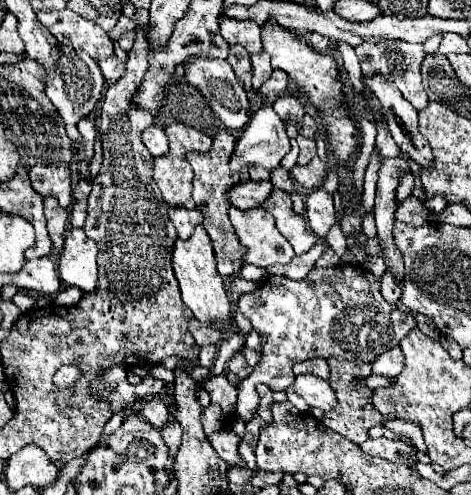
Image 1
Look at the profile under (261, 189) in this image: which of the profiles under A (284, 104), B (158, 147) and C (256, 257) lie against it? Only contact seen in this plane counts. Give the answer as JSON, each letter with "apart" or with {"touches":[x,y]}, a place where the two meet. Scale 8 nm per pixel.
{"A":"apart","B":"apart","C":{"touches":[246,209]}}

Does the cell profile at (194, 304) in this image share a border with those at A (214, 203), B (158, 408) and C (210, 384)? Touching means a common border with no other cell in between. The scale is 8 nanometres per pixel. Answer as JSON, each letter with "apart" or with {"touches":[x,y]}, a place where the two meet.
{"A":{"touches":[213,251]},"B":"apart","C":"apart"}

